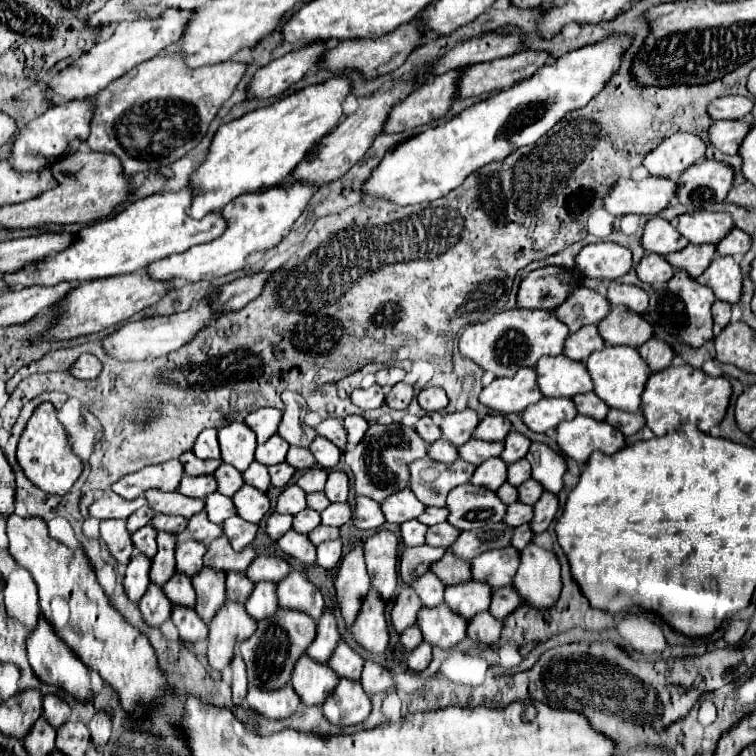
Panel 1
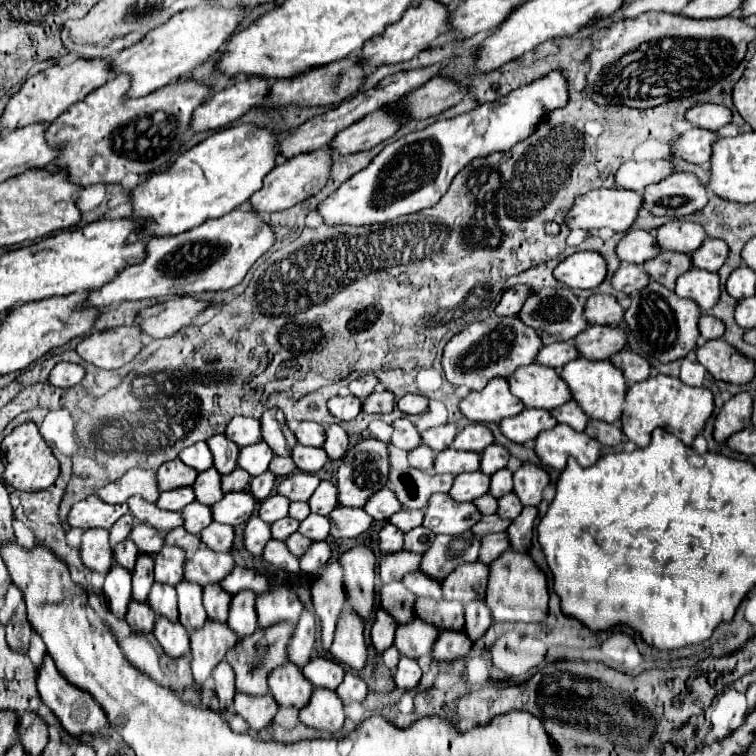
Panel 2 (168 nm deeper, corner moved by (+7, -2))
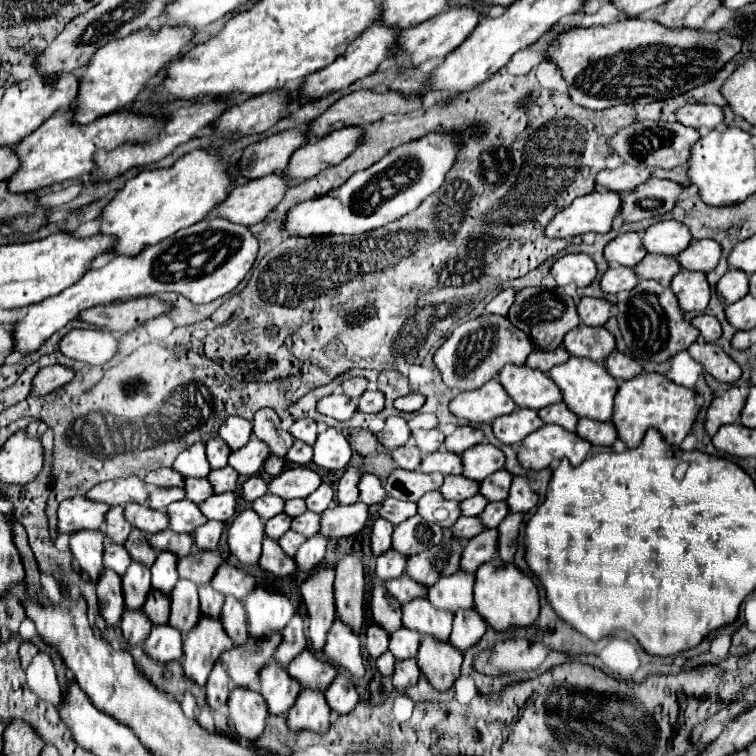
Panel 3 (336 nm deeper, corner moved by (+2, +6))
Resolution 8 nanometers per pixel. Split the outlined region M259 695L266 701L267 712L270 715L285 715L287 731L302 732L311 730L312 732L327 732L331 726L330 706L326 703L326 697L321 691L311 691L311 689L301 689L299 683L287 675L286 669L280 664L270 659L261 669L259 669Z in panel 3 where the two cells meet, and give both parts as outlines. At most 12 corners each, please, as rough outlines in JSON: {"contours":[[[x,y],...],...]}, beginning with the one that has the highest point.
{"contours":[[[270,659],[259,669],[259,695],[270,715],[285,715],[301,687]],[[301,689],[285,714],[287,731],[331,726],[323,692]]]}

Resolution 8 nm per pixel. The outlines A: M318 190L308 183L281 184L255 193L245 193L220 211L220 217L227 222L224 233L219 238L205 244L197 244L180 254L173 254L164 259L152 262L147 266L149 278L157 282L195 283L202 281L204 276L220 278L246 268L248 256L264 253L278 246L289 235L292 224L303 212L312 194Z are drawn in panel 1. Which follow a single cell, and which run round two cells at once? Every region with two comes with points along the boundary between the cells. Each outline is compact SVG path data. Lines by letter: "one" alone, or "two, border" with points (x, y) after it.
A: one

